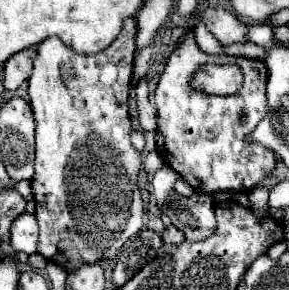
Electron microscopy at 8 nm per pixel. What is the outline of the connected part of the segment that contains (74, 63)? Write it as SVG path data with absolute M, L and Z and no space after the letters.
M130 17L124 23L122 33L112 41L112 45L96 55L80 55L76 53L72 47L64 45L60 39L46 39L38 45L38 55L34 61L34 71L32 77L28 81L28 97L30 97L30 105L34 111L34 119L36 119L36 175L30 181L32 185L32 193L34 193L34 201L36 201L36 219L38 219L38 227L40 227L40 235L38 235L38 249L36 253L40 253L44 259L58 263L60 267L66 269L66 273L74 273L78 271L82 265L94 265L100 263L102 259L114 259L116 253L124 247L124 243L138 235L142 231L142 217L144 217L144 209L142 209L142 197L140 197L140 189L138 189L138 171L142 167L142 153L138 153L132 143L130 143L130 113L128 113L128 95L130 95L130 81L132 81L132 61L134 61L134 37L136 37L136 19Z

